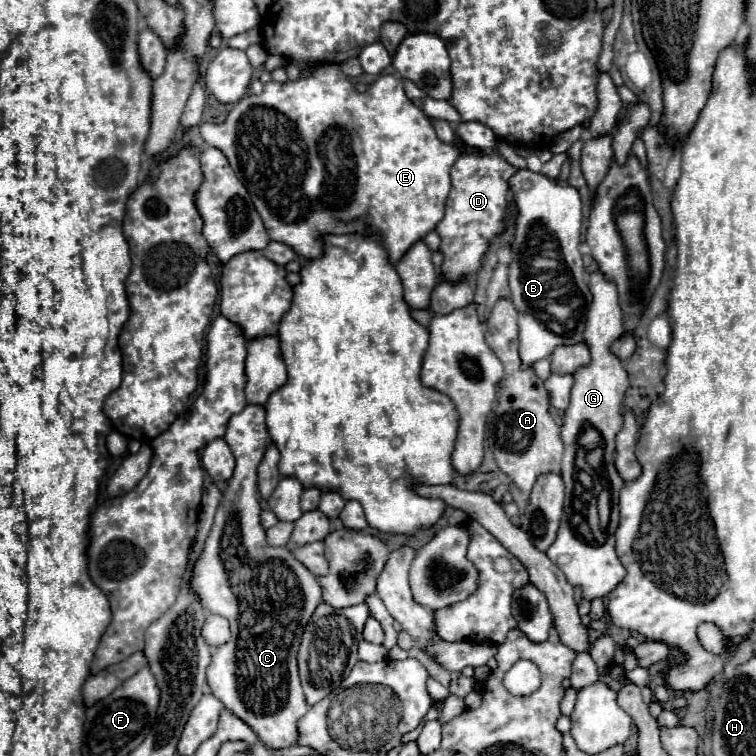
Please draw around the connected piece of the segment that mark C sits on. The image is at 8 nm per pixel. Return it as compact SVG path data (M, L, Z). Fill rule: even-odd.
M246 405L228 423L224 439L236 457L236 469L228 483L228 489L224 491L224 499L216 511L214 527L206 539L204 553L194 565L190 585L200 595L204 607L210 613L222 615L230 621L232 639L214 651L212 663L206 671L212 693L224 703L226 709L244 719L258 733L266 747L284 749L294 745L294 741L298 739L296 721L308 711L298 677L296 655L302 631L318 603L322 603L322 591L316 577L310 575L310 571L306 571L306 567L302 567L298 559L294 559L294 553L288 547L270 547L266 543L266 529L260 525L256 467L264 455L270 437L266 431L264 415L266 411L262 405Z

